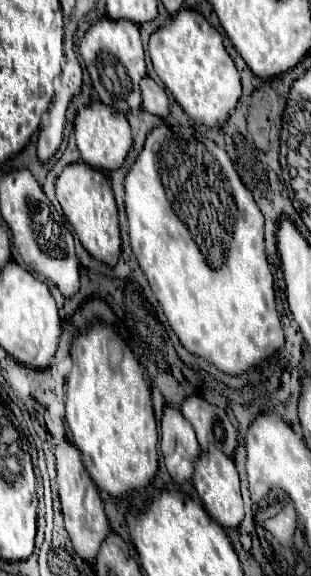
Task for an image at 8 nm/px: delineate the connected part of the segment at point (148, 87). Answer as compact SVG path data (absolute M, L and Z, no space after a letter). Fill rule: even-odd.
M144 78L140 82L140 88L142 88L142 98L144 98L144 104L142 108L154 116L160 116L160 118L166 118L170 114L170 102L168 102L168 96L164 92L162 86L158 86L152 78Z

